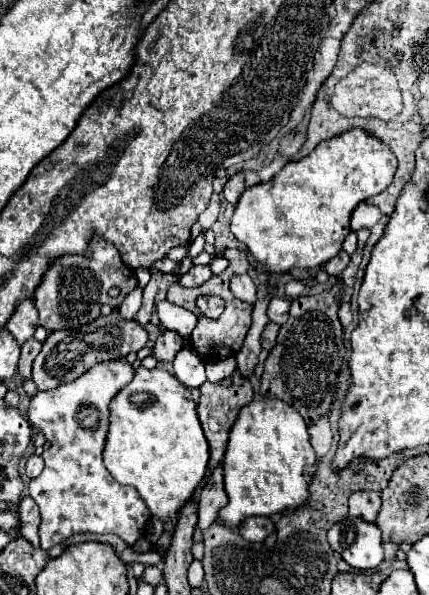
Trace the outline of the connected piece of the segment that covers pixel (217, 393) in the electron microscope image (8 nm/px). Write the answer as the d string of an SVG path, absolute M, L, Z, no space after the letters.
M234 373L232 377L228 379L222 379L218 383L204 383L200 387L200 403L198 403L198 417L202 421L202 429L204 429L204 435L210 443L210 469L214 465L218 465L226 453L226 447L228 447L228 435L230 435L230 429L232 425L236 423L238 419L238 413L242 407L250 405L252 401L252 385L248 379L244 379L240 373Z

